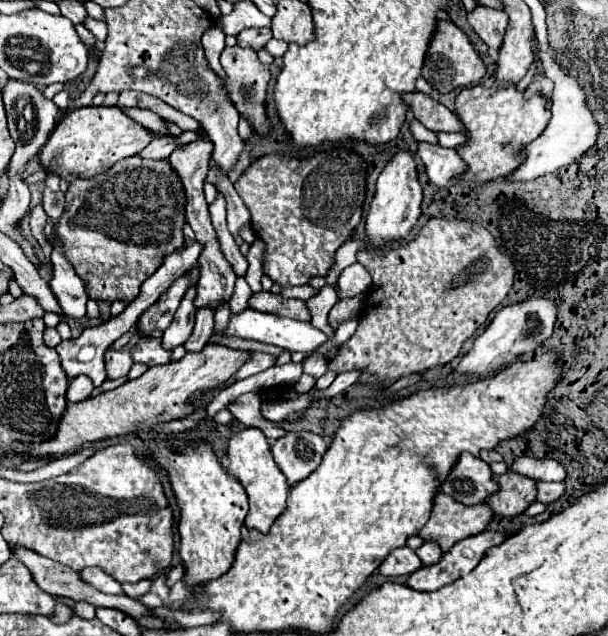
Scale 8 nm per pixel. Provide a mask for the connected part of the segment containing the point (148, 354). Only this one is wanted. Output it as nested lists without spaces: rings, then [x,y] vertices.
[[[139,337],[131,347],[131,355],[133,355],[133,361],[145,363],[149,367],[165,365],[171,359],[171,351],[163,349],[159,339],[155,337]]]

